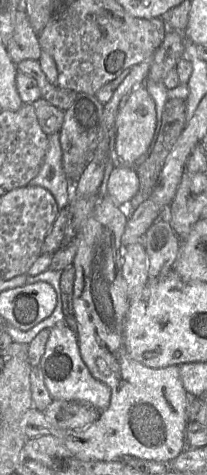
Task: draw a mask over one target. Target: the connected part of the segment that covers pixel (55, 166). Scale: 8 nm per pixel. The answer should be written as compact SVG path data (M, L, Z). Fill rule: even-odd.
M59 133L48 135L48 149L39 173L29 182L30 186L43 187L55 198L59 209L70 202L72 182L66 177L62 165L62 148Z

